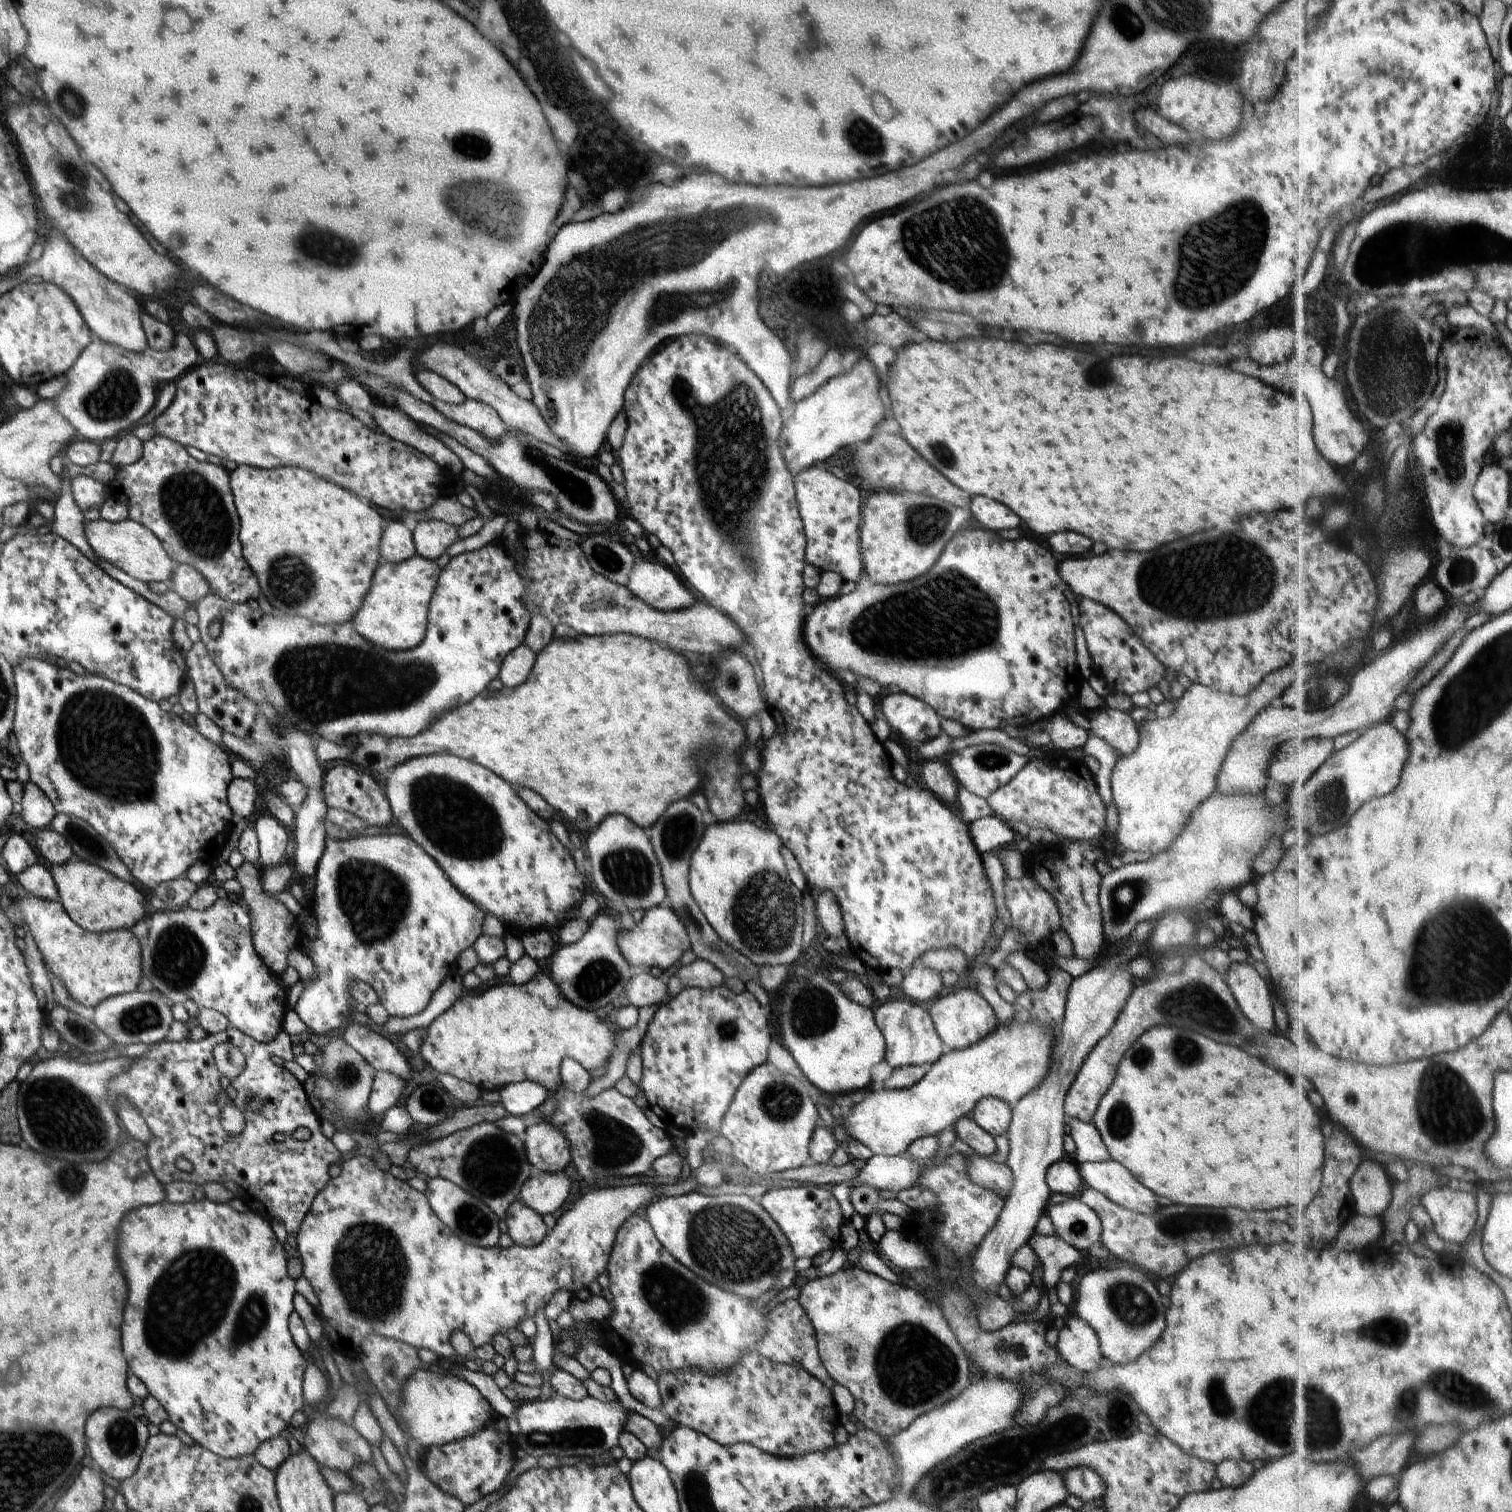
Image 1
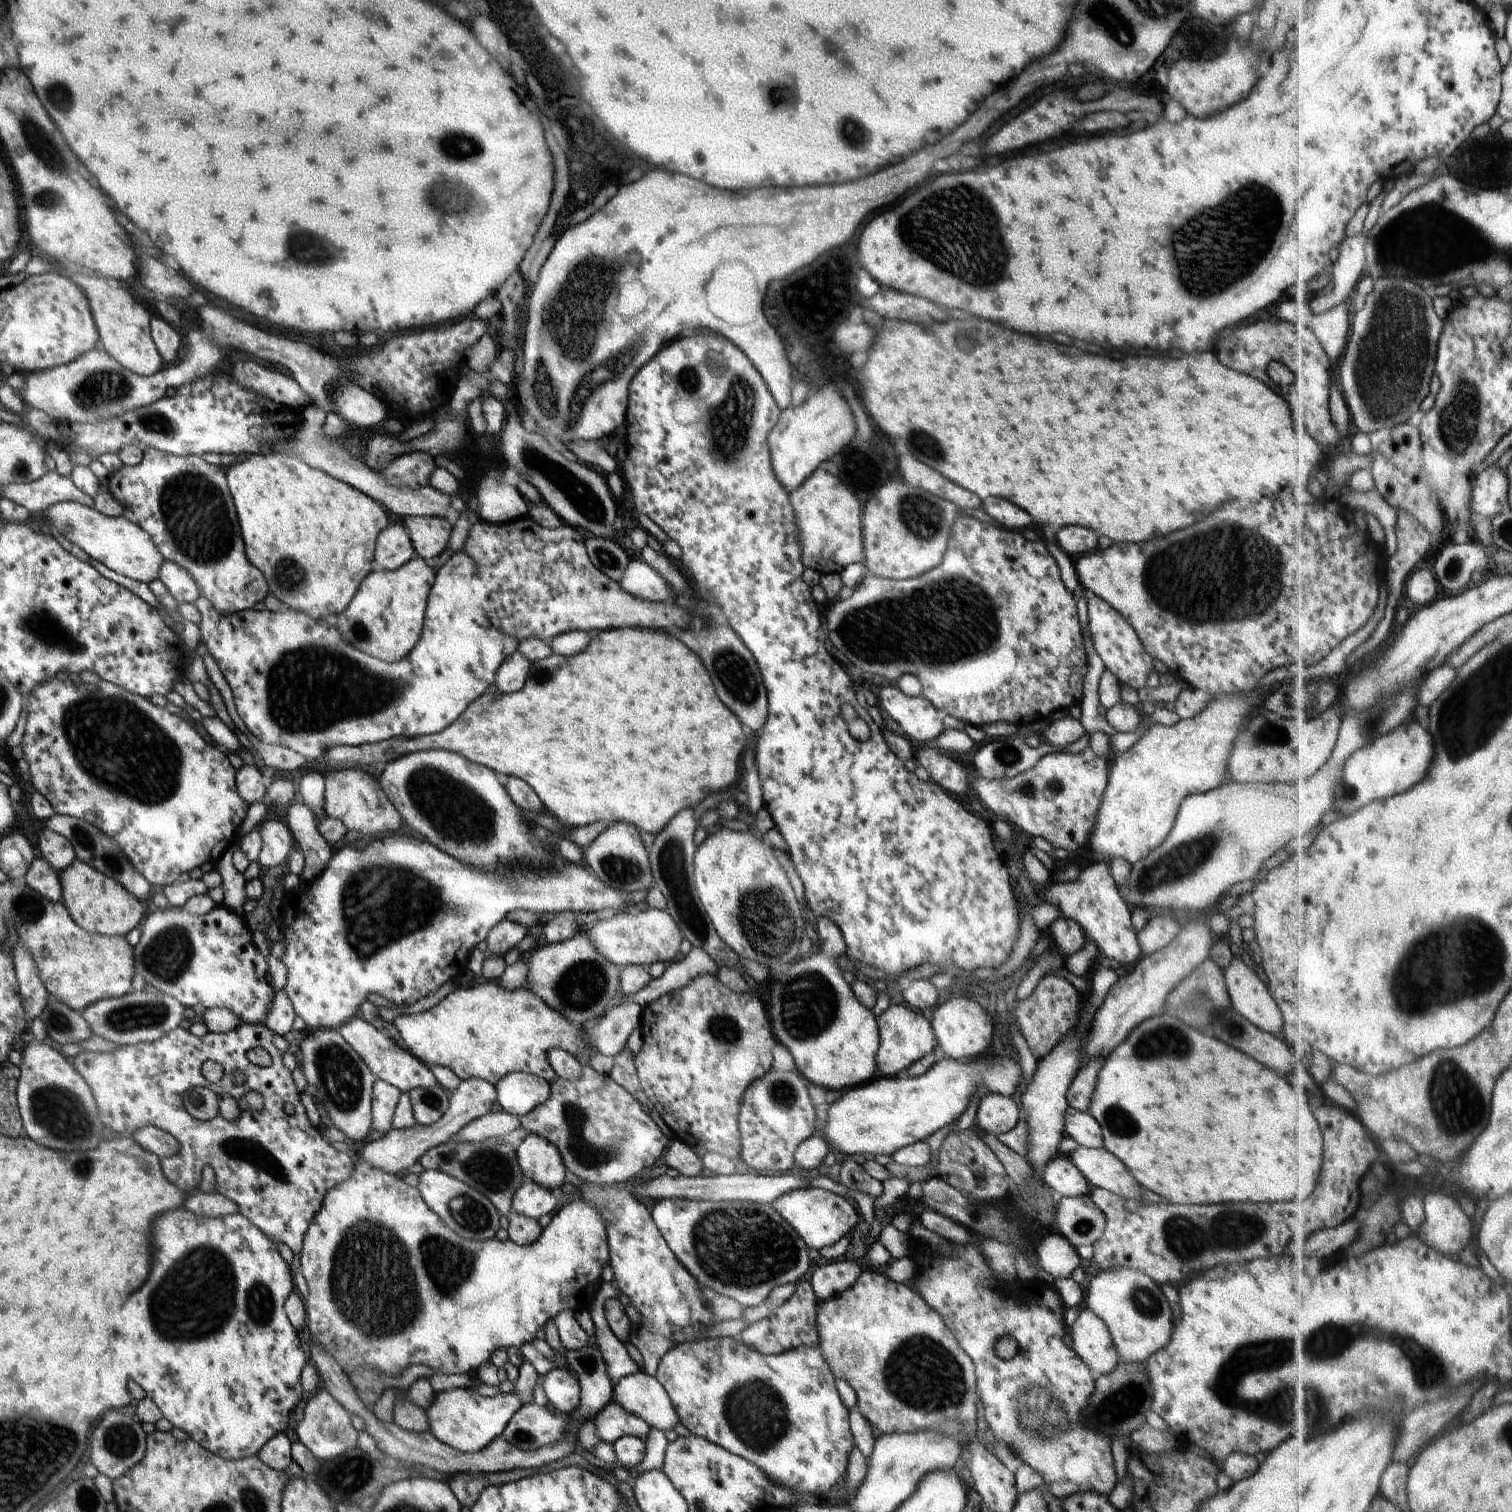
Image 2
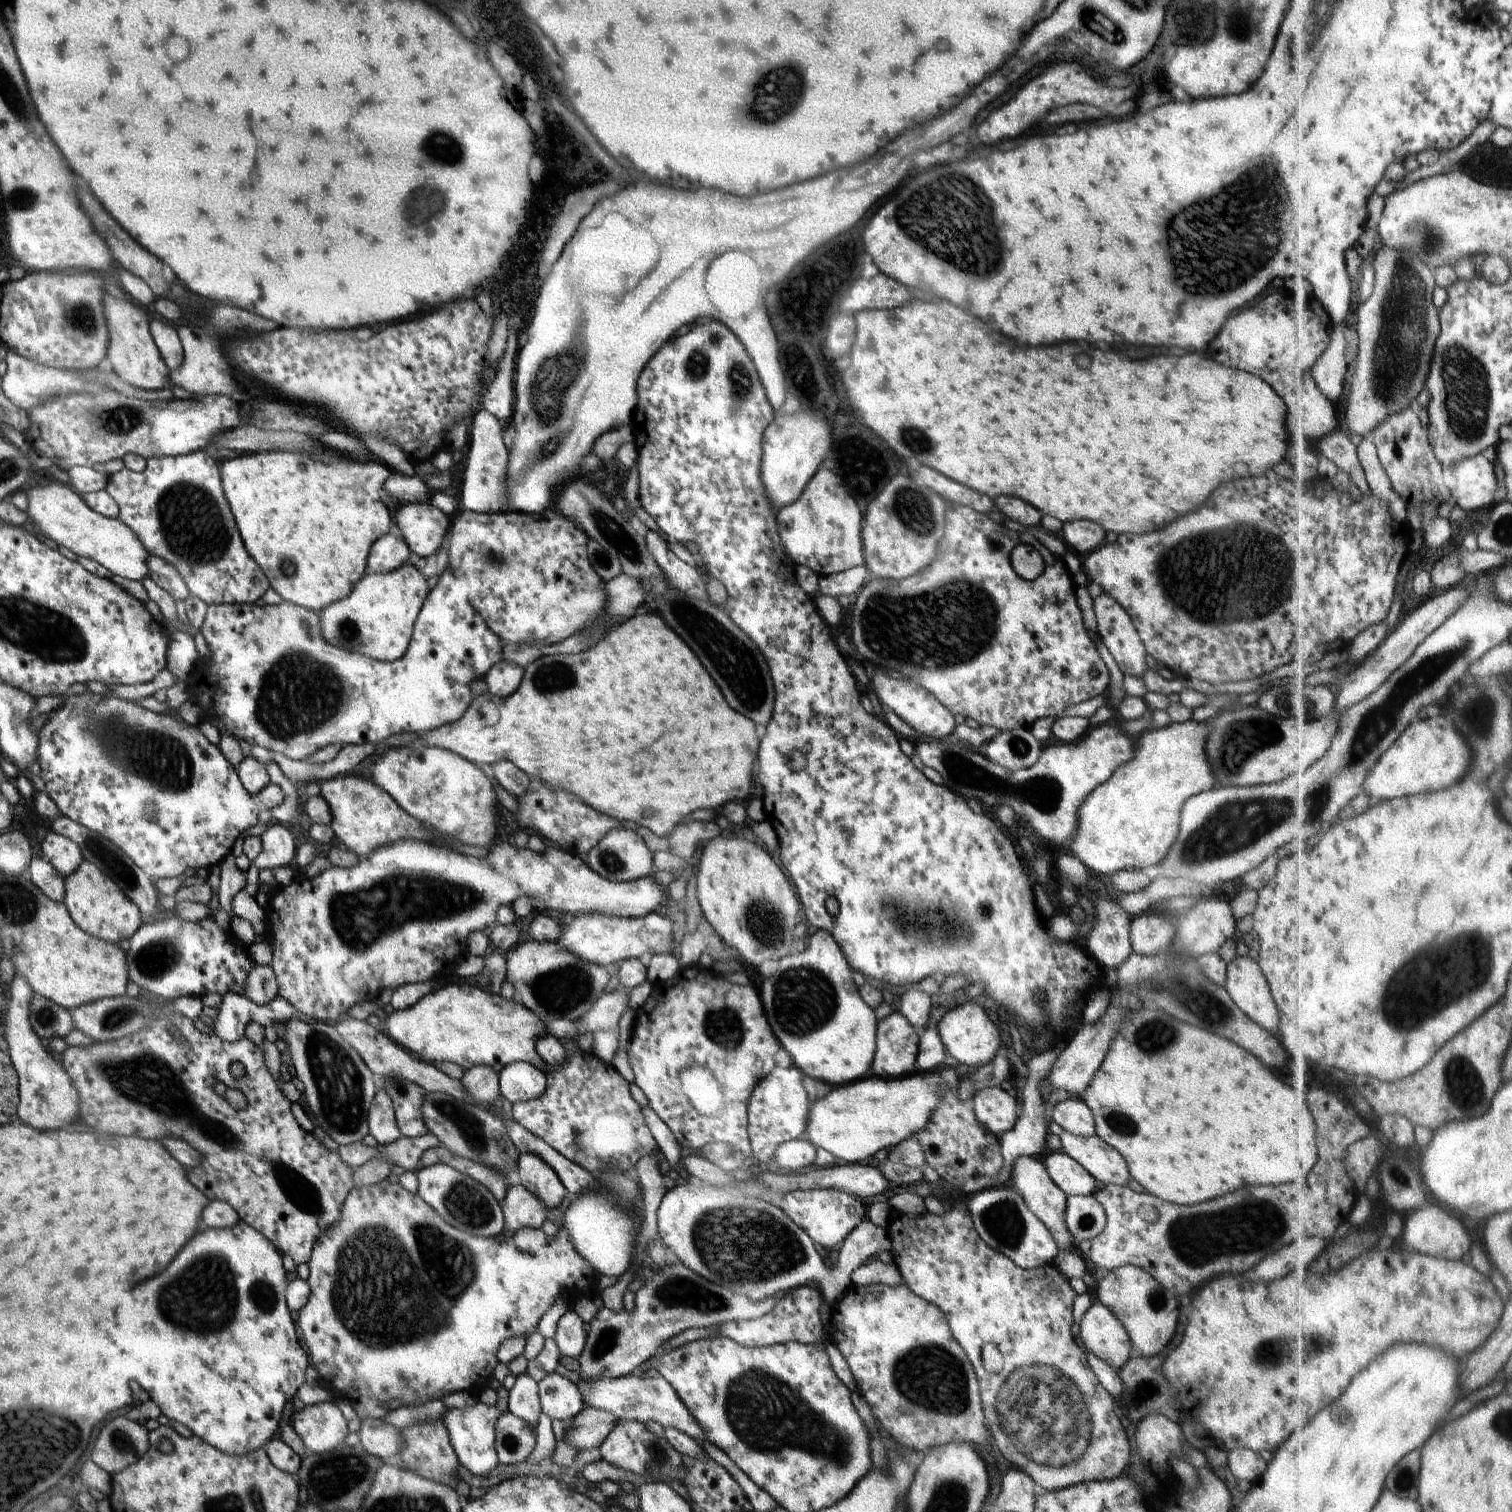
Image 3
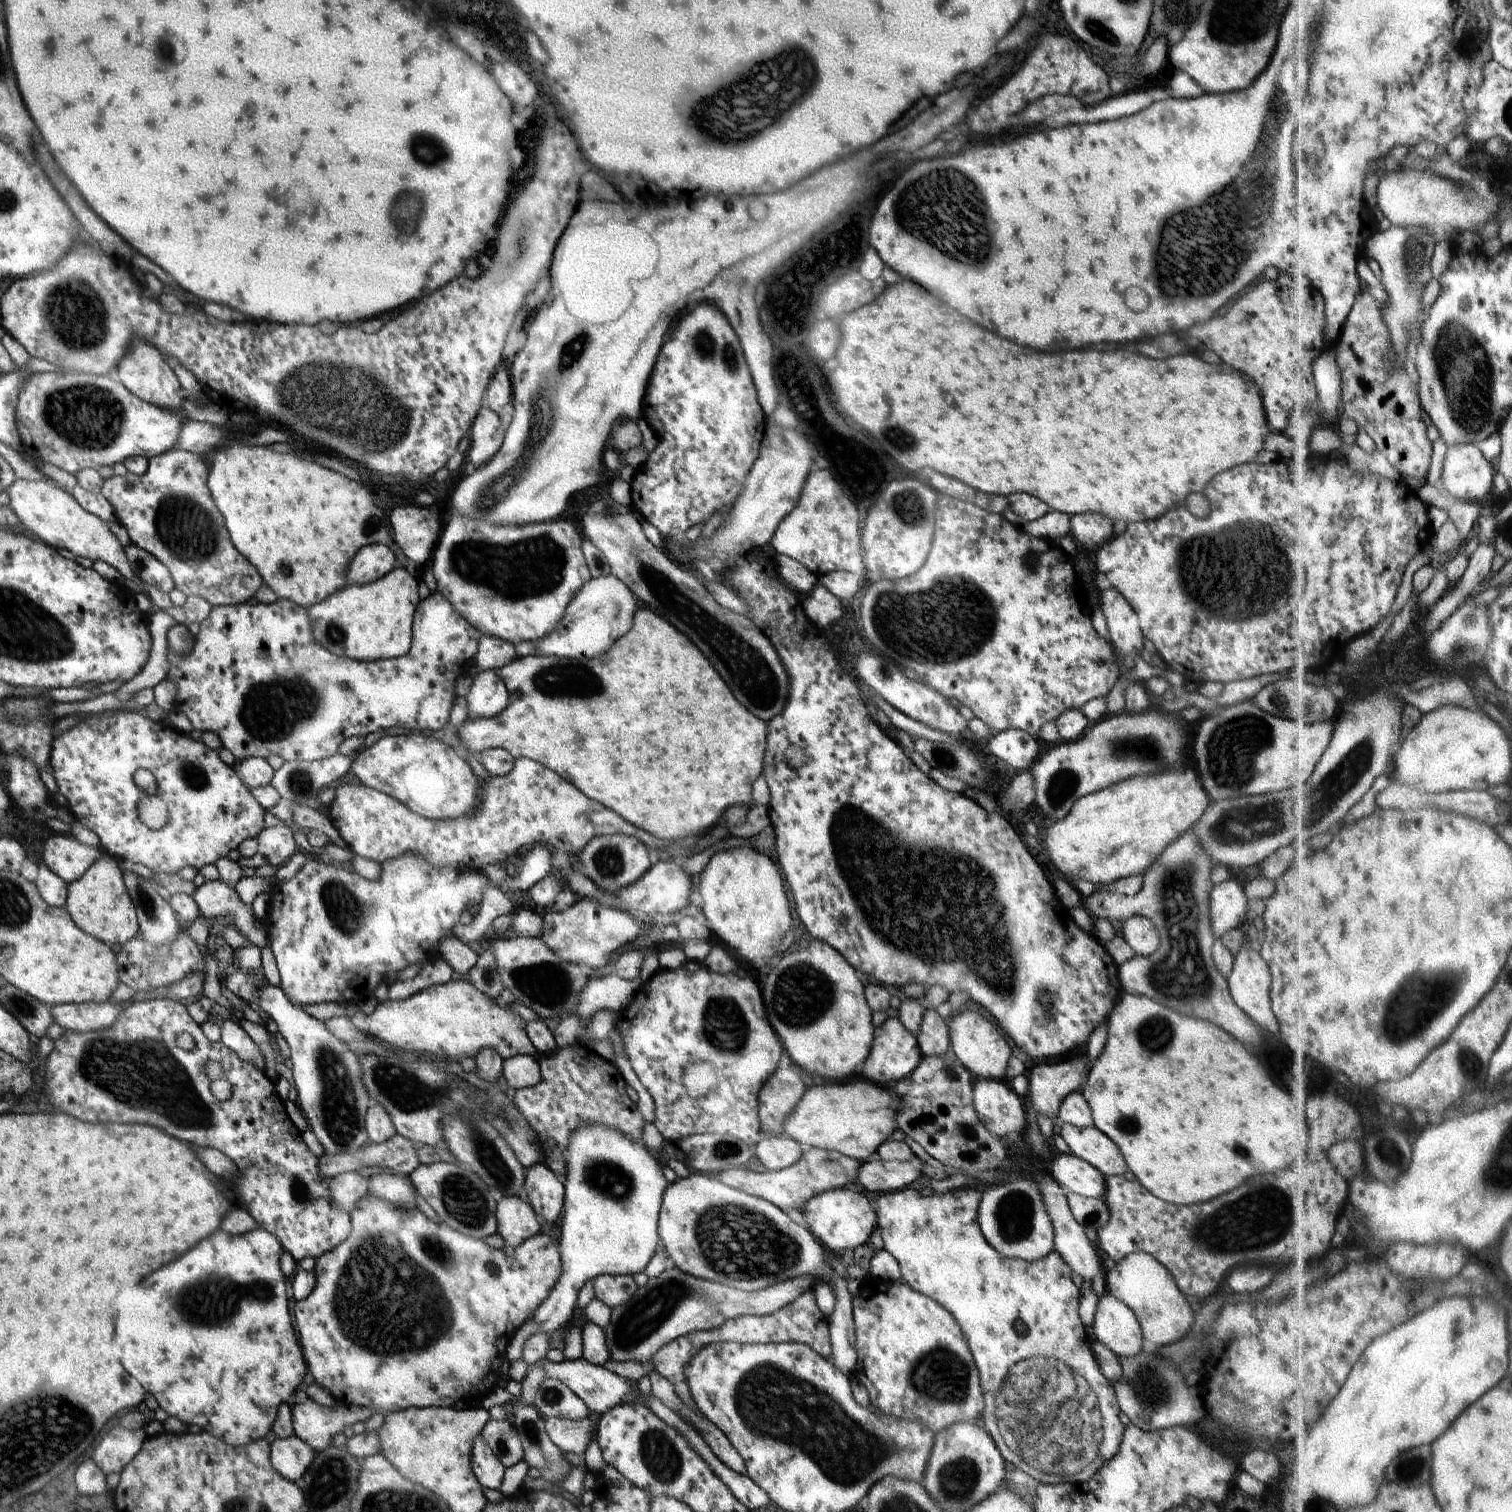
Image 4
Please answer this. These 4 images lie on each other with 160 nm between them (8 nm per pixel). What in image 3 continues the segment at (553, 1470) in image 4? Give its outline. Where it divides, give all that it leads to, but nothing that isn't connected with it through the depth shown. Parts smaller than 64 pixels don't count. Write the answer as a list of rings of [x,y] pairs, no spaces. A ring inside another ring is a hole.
[[[527,1373],[516,1377],[515,1385],[509,1390],[508,1412],[536,1430],[538,1418],[542,1414],[539,1386]]]

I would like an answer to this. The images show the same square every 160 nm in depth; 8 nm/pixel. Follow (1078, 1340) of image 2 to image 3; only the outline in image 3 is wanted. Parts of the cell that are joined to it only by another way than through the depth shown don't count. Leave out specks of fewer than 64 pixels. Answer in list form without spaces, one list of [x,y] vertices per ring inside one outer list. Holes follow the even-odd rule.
[[[1097,1300],[1080,1322],[1080,1340],[1088,1352],[1102,1358],[1114,1370],[1121,1370],[1135,1354],[1122,1322]]]

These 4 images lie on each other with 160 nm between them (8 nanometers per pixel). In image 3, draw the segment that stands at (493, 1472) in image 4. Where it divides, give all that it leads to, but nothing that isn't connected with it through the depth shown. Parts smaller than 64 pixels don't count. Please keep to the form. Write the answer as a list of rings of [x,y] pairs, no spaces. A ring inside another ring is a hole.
[[[477,1403],[470,1408],[450,1408],[442,1418],[448,1436],[450,1436],[450,1446],[454,1448],[458,1462],[464,1468],[468,1468],[476,1476],[486,1476],[496,1464],[499,1464],[496,1450],[494,1448],[496,1437],[496,1420],[500,1418],[500,1410],[497,1406],[486,1406]]]

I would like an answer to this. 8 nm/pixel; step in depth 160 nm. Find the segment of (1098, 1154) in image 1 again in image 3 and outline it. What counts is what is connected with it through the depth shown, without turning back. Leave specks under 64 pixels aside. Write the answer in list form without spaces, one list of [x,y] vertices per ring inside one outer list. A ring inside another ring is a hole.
[[[1082,1098],[1062,1100],[1056,1106],[1049,1107],[1050,1120],[1058,1127],[1074,1136],[1093,1136],[1095,1122],[1090,1108]]]

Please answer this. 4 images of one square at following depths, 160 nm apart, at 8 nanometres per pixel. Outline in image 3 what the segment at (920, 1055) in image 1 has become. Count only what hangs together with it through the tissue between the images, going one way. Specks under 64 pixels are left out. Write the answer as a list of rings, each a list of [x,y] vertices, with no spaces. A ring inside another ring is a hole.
[[[899,1011],[892,1012],[885,1019],[878,1019],[875,1056],[870,1066],[870,1073],[886,1079],[902,1078],[913,1074],[919,1053],[919,1036],[920,1031],[912,1026]]]

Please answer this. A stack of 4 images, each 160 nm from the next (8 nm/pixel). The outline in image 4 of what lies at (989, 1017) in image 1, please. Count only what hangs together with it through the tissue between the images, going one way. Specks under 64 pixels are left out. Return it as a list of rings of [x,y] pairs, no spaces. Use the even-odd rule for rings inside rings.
[[[965,1008],[955,1013],[950,1019],[952,1022],[950,1026],[947,1026],[949,1041],[960,1062],[976,1079],[982,1077],[983,1079],[1004,1080],[1004,1073],[1012,1050],[996,1027],[979,1013]]]

